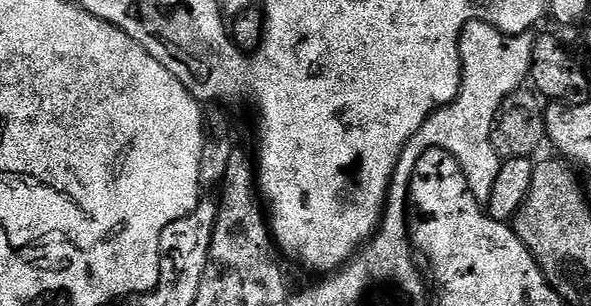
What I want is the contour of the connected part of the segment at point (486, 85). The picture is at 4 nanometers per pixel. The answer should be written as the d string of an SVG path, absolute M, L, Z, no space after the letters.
M477 17L471 19L468 25L464 25L458 42L462 58L460 93L447 107L441 107L438 111L432 112L430 117L424 121L422 128L408 141L398 162L398 167L394 170L394 179L390 183L390 194L386 196L386 210L382 216L382 226L378 228L378 234L374 236L378 240L378 263L382 263L384 270L389 272L394 270L398 273L407 270L416 278L423 290L427 288L428 275L412 246L410 223L408 222L410 180L414 177L414 167L418 164L418 158L429 147L439 147L452 153L462 164L462 172L468 181L471 193L478 198L479 203L489 204L492 197L492 185L496 185L496 173L500 173L504 162L492 141L498 110L502 108L502 102L513 91L519 90L527 82L530 74L535 36L530 33L505 35L504 32L497 31L494 27L497 26L493 22L483 21Z

